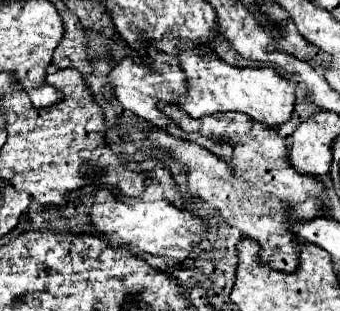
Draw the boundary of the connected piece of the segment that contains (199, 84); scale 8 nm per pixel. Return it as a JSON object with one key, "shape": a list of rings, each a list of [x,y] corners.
{"shape":[[[181,49],[177,59],[187,73],[189,85],[187,93],[179,99],[179,107],[191,117],[201,119],[213,113],[239,111],[267,127],[277,127],[287,123],[295,111],[295,85],[271,67],[231,67],[213,53],[197,55],[191,49]]]}

